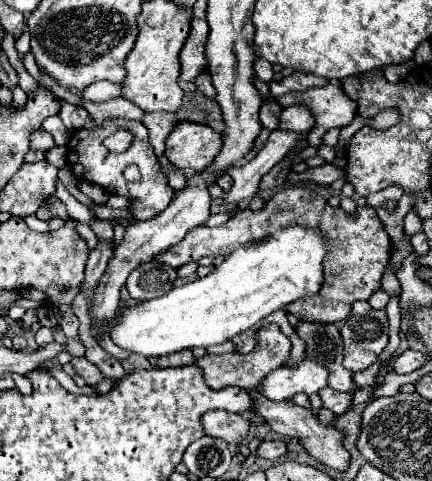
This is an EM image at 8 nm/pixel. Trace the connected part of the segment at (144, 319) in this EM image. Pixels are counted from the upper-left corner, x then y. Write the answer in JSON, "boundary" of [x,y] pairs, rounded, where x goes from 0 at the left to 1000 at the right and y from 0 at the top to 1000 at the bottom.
{"boundary":[[[708,472],[648,476],[648,489],[546,518],[486,572],[403,597],[366,622],[278,642],[273,667],[255,684],[255,705],[287,730],[329,742],[375,742],[421,726],[532,709],[602,672],[630,647],[657,642],[694,617],[736,609],[750,588],[750,530],[755,514],[741,480]]]}

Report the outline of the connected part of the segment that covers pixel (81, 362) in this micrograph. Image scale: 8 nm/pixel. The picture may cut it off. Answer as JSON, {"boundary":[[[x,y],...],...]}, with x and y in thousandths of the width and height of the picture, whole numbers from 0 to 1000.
{"boundary":[[[167,746],[162,755],[167,755],[167,763],[176,767],[176,775],[181,775],[204,800],[222,800],[227,792],[236,792],[231,767],[227,767],[218,755],[208,755],[204,746]]]}

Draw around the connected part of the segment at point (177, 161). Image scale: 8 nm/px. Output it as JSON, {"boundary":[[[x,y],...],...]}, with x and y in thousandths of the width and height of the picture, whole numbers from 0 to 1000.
{"boundary":[[[412,256],[403,264],[403,272],[389,281],[384,289],[384,314],[380,314],[380,326],[407,343],[412,351],[449,351],[449,356],[472,356],[491,335],[495,326],[509,318],[514,310],[514,281],[500,277],[495,268],[486,268],[481,260],[468,260],[468,256]]]}

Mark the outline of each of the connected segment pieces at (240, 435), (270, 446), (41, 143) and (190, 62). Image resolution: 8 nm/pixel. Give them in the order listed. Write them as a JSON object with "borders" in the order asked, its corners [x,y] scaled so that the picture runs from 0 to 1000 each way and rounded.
{"borders":[[[[500,850],[472,859],[472,888],[477,904],[519,913],[528,925],[556,925],[579,896],[579,871],[556,859],[528,859]]],[[[611,917],[611,921],[602,921],[602,929],[597,929],[597,938],[593,938],[597,950],[625,954],[625,958],[648,954],[648,950],[657,950],[662,942],[667,942],[667,933],[662,933],[662,921],[657,921],[657,917]]],[[[83,272],[83,281],[74,285],[74,314],[111,314],[125,306],[125,285],[111,281],[106,272]]],[[[444,40],[440,73],[417,106],[417,168],[444,173],[444,164],[477,143],[472,94],[481,81],[481,48],[472,40]]]]}

